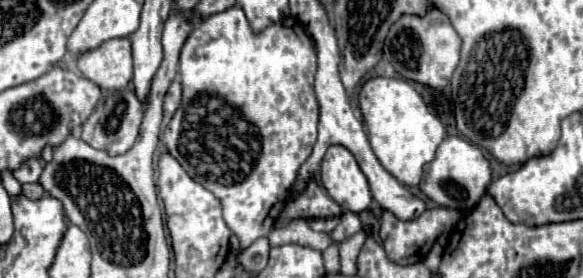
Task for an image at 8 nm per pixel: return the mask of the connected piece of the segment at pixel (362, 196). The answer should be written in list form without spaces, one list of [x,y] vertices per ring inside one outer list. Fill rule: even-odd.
[[[332,145],[326,151],[320,165],[320,181],[344,211],[360,213],[372,203],[372,193],[364,173],[354,155],[342,145]]]

